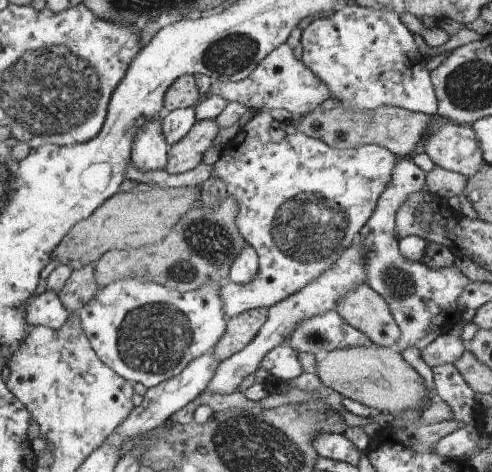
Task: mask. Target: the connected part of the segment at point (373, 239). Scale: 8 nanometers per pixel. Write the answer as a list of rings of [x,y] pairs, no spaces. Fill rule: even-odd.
[[[412,157],[399,158],[390,184],[379,197],[373,216],[359,234],[367,244],[367,254],[370,255],[366,262],[366,272],[368,272],[366,282],[372,290],[383,295],[402,331],[399,341],[394,346],[399,352],[412,347],[422,350],[437,336],[454,329],[462,321],[458,299],[470,282],[458,269],[457,263],[451,267],[433,269],[426,266],[423,261],[405,259],[399,249],[395,218],[408,198],[424,188],[425,172],[416,166]]]

